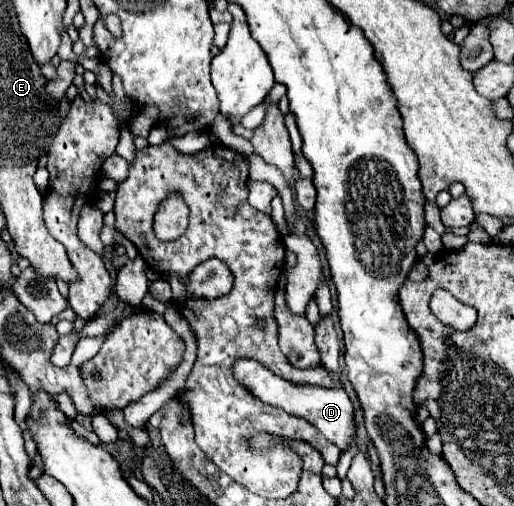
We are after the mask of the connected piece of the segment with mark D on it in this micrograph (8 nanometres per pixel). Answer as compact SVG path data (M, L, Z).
M240 359L240 363L236 363L236 367L234 367L234 375L240 383L244 383L244 387L248 387L248 391L254 391L252 395L262 399L264 403L276 405L276 407L312 423L320 433L326 435L328 441L332 441L340 449L340 453L348 451L354 445L354 437L356 437L354 407L352 407L352 401L348 399L344 389L294 385L294 383L288 383L288 381L272 375L268 369L254 363L252 359Z

